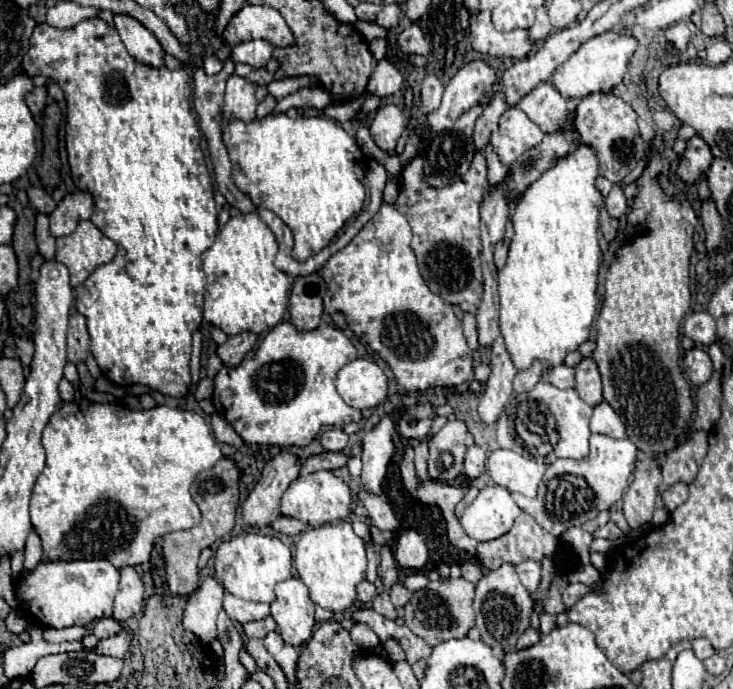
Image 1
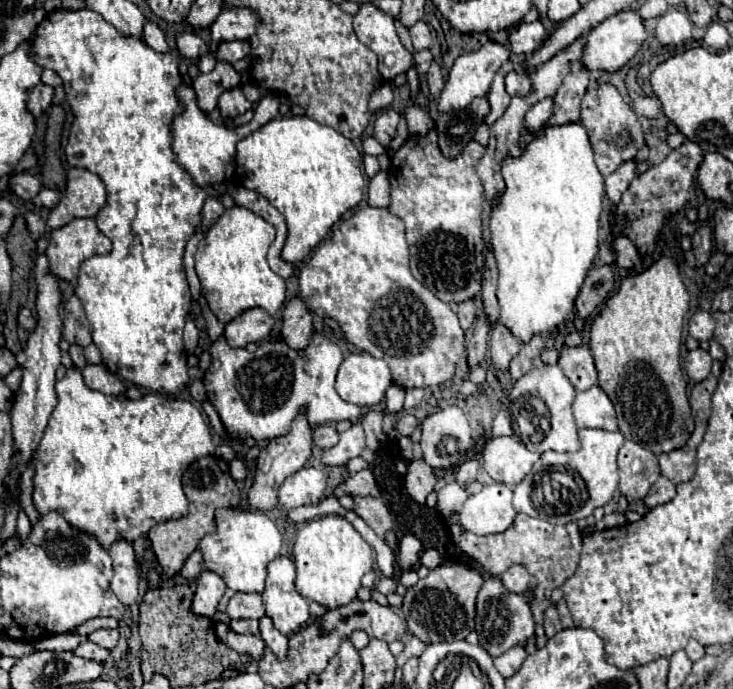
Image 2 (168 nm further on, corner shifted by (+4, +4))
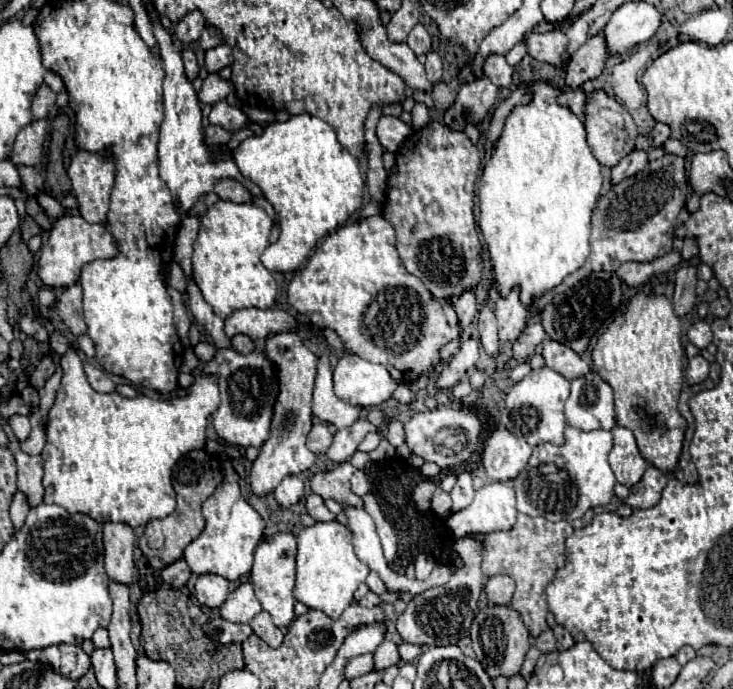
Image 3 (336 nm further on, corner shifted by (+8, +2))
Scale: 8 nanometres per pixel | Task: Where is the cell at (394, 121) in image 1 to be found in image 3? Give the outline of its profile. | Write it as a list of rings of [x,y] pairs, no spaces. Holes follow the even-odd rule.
[[[383,115],[377,123],[377,137],[379,137],[383,149],[391,151],[391,153],[395,153],[405,143],[409,133],[411,133],[411,125],[403,123],[401,119],[397,119],[393,115]]]

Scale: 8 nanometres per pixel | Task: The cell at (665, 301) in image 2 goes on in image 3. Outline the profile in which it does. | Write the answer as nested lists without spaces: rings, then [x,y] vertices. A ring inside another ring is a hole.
[[[637,293],[625,313],[599,337],[593,349],[593,371],[615,391],[617,423],[633,431],[639,453],[663,473],[673,473],[681,455],[685,419],[677,411],[683,387],[681,321],[667,297]]]

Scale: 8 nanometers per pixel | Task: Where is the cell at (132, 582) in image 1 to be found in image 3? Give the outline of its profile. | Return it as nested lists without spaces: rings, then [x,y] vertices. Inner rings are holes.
[[[103,523],[105,545],[105,571],[109,579],[131,583],[133,579],[133,543],[135,533],[127,523]]]

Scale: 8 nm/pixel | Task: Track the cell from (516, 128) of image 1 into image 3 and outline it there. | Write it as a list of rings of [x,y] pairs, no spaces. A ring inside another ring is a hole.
[[[563,89],[561,93],[561,105],[569,105],[577,117],[585,117],[585,105],[587,105],[587,95],[583,91],[571,91]]]

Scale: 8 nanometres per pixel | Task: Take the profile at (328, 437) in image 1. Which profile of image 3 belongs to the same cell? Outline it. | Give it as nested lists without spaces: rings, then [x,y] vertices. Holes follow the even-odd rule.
[[[315,423],[313,429],[307,435],[307,447],[313,453],[325,453],[329,449],[331,441],[333,441],[333,435],[329,433],[329,429],[327,429],[325,423]]]

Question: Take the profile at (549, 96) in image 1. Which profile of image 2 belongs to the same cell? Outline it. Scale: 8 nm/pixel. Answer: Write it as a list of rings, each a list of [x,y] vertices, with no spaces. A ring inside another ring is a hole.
[[[511,71],[505,77],[505,85],[507,85],[507,93],[511,97],[527,97],[533,91],[533,83],[531,83],[531,77],[527,73]]]

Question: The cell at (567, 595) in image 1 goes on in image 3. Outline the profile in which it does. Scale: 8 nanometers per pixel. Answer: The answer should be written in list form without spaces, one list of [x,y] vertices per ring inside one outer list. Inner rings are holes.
[[[557,625],[557,627],[553,629],[553,633],[555,633],[555,639],[557,639],[557,649],[559,649],[559,651],[565,651],[565,649],[571,649],[571,647],[575,645],[575,641],[573,641],[571,633],[569,633],[569,631],[565,629],[565,627]]]

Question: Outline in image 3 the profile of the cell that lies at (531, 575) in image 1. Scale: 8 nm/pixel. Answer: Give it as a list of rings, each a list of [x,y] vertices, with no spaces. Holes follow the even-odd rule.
[[[497,575],[497,577],[489,577],[485,583],[485,593],[487,593],[487,601],[493,605],[509,605],[511,597],[513,597],[515,585],[513,579],[507,575]]]

